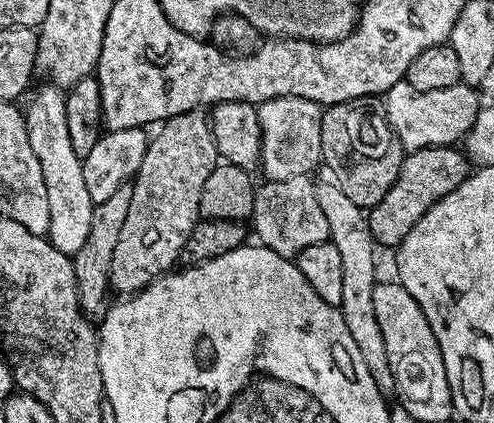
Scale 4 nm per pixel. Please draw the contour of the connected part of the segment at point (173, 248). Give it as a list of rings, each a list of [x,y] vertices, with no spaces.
[[[191,110],[167,119],[157,129],[161,130],[157,134],[153,133],[148,139],[146,156],[142,156],[142,164],[132,182],[130,208],[122,224],[122,233],[118,236],[118,244],[114,248],[114,260],[110,264],[110,286],[115,293],[116,290],[120,293],[117,295],[137,294],[139,290],[146,289],[155,278],[169,273],[180,262],[186,236],[190,236],[197,222],[201,221],[202,184],[206,184],[210,172],[218,165],[212,124],[205,115],[204,118],[202,115],[200,110]]]

